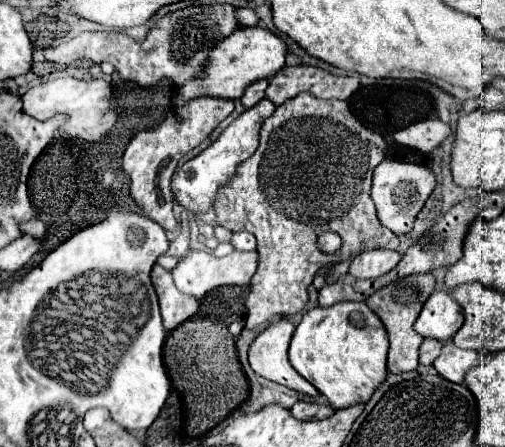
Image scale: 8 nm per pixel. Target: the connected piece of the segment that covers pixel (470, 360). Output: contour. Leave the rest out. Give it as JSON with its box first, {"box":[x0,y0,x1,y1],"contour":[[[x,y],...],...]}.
{"box":[434,342,480,384],"contour":[[[446,342],[440,356],[434,360],[438,374],[450,382],[462,384],[466,372],[480,362],[480,354],[474,350],[462,350],[452,342]]]}

